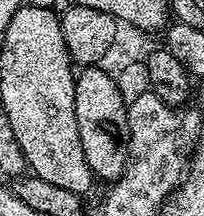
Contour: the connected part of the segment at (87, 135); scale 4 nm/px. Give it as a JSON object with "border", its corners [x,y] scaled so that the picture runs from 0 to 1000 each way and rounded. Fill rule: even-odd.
{"border":[[[402,306],[368,347],[368,565],[387,579],[387,657],[407,667],[407,727],[426,745],[426,764],[456,792],[461,833],[495,838],[520,829],[520,852],[549,856],[593,824],[593,806],[623,782],[632,759],[632,481],[613,477],[603,440],[588,426],[569,361],[549,343],[539,352],[510,329],[510,306]]]}

